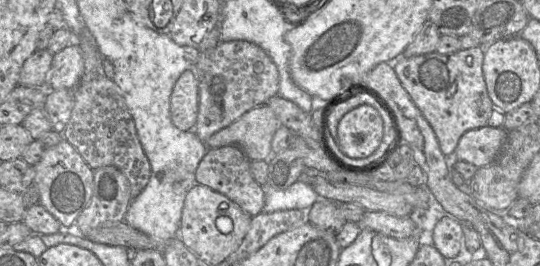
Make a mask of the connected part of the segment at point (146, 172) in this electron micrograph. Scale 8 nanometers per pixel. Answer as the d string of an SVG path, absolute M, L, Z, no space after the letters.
M98 75L77 85L71 117L62 135L93 170L105 166L119 169L129 182L132 199L148 184L151 166L138 139L133 117L113 79Z

